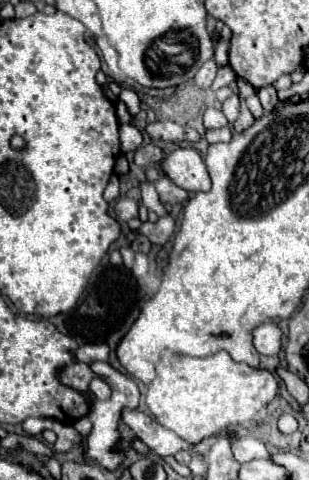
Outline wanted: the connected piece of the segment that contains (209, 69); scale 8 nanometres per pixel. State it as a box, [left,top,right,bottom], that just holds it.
[194,59,216,89]

